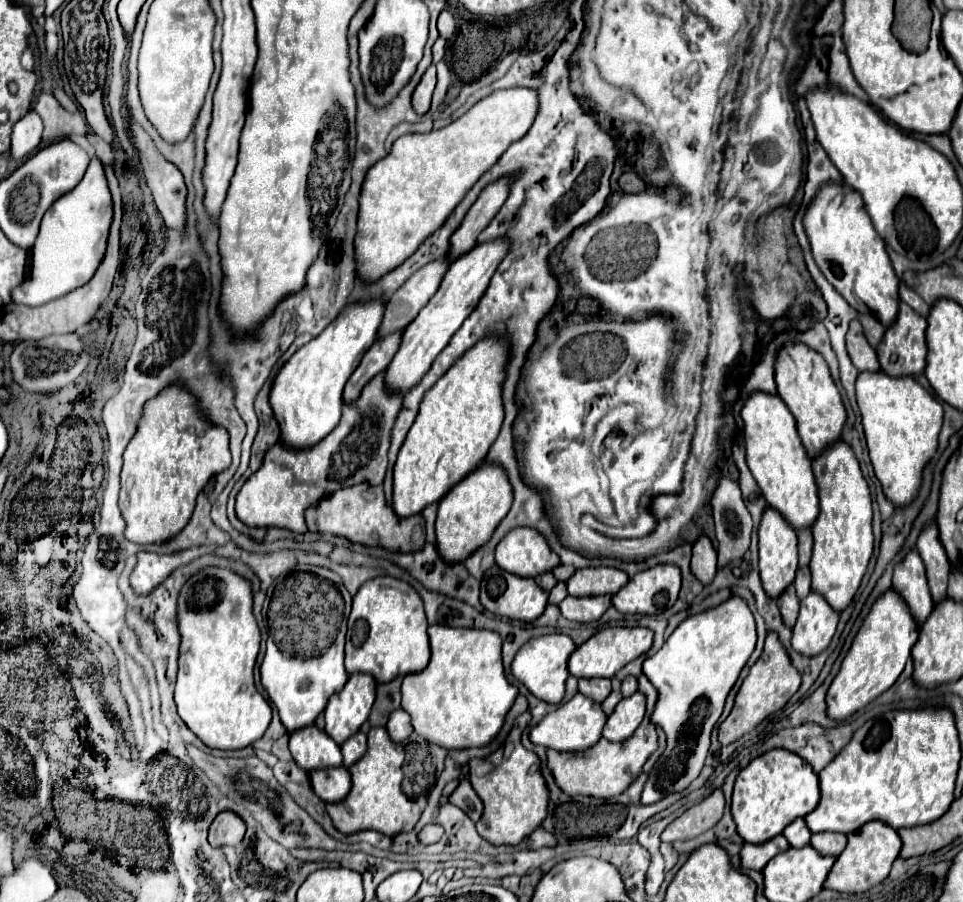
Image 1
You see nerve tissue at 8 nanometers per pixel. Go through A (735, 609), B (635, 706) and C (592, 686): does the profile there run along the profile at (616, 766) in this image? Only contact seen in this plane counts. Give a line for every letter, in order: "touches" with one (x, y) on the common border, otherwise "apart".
A: touches (654, 687)
B: touches (626, 738)
C: apart

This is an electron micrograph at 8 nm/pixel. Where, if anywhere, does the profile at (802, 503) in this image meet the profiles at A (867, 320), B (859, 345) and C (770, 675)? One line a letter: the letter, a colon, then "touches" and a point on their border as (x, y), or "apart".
A: apart
B: apart
C: apart

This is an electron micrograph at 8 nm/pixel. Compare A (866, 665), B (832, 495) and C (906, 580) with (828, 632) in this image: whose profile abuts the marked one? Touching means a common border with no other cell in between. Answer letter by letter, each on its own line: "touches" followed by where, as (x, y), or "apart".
A: apart
B: touches (825, 600)
C: apart

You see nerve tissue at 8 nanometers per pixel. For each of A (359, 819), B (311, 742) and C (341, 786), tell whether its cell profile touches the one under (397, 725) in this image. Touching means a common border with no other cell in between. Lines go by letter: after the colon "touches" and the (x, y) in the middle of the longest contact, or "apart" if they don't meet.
A: touches (389, 735)
B: apart
C: apart

